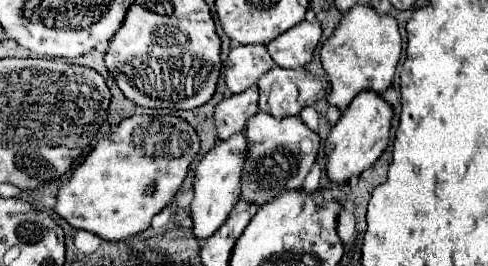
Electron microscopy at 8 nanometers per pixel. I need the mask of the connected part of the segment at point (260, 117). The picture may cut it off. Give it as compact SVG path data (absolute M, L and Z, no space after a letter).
M257 112L245 128L249 142L249 156L243 166L243 190L241 200L255 204L265 204L285 190L297 190L303 186L311 164L317 158L321 138L317 132L309 130L299 116L275 118L269 112Z

